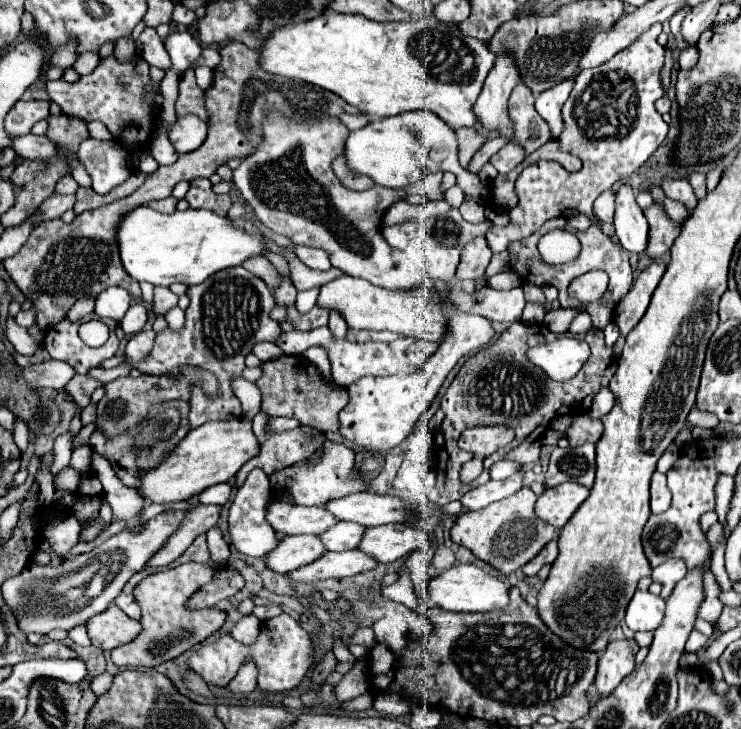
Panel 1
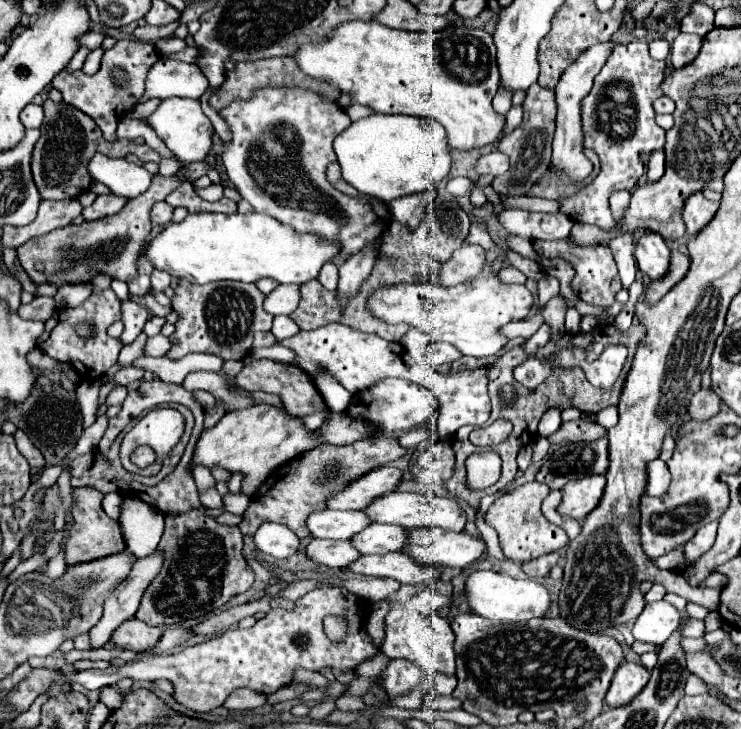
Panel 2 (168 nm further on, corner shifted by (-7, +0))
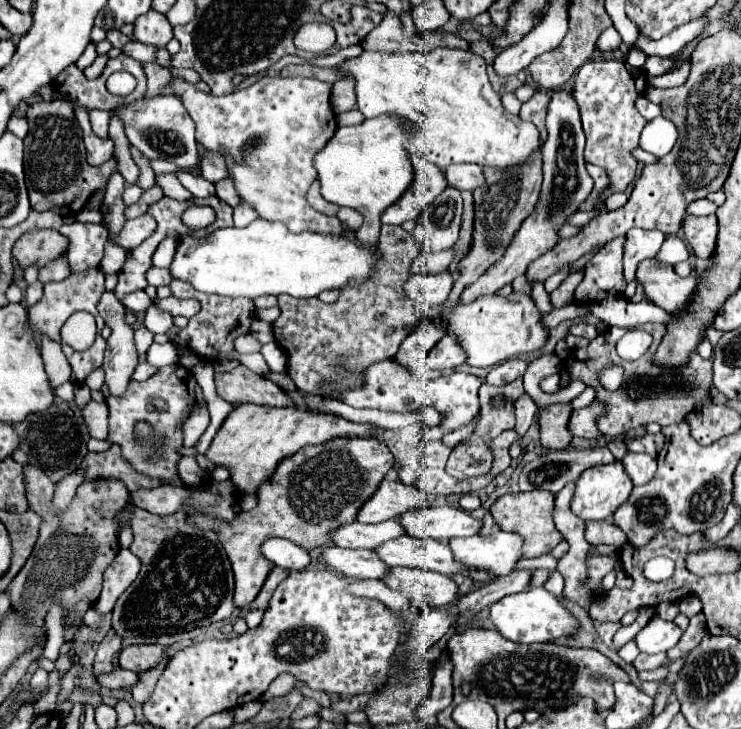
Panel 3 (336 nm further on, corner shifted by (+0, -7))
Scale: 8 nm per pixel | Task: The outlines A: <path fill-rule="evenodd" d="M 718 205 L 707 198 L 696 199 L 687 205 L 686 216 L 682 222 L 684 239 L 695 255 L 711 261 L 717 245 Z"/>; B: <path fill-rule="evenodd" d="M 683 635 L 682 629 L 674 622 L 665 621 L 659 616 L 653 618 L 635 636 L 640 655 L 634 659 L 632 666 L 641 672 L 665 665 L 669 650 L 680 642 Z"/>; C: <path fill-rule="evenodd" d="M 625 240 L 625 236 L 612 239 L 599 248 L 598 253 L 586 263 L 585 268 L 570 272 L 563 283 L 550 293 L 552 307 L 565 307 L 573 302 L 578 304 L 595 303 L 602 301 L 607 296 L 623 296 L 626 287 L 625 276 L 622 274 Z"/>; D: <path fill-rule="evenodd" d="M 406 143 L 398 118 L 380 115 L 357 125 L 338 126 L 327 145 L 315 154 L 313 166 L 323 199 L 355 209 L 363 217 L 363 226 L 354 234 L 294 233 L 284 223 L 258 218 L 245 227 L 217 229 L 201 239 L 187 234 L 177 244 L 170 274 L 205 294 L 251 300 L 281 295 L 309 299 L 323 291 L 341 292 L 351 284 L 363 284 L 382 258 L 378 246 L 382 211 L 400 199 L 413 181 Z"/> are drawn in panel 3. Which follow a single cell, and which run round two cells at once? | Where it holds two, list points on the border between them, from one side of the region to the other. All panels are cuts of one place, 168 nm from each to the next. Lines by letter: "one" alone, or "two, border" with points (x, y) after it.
A: two, border (715, 214), (700, 215), (686, 215)
B: two, border (640, 652), (652, 655), (658, 653), (667, 654)
C: two, border (584, 268), (582, 278), (573, 292), (575, 301)
D: two, border (354, 234), (358, 241), (366, 245), (377, 244)

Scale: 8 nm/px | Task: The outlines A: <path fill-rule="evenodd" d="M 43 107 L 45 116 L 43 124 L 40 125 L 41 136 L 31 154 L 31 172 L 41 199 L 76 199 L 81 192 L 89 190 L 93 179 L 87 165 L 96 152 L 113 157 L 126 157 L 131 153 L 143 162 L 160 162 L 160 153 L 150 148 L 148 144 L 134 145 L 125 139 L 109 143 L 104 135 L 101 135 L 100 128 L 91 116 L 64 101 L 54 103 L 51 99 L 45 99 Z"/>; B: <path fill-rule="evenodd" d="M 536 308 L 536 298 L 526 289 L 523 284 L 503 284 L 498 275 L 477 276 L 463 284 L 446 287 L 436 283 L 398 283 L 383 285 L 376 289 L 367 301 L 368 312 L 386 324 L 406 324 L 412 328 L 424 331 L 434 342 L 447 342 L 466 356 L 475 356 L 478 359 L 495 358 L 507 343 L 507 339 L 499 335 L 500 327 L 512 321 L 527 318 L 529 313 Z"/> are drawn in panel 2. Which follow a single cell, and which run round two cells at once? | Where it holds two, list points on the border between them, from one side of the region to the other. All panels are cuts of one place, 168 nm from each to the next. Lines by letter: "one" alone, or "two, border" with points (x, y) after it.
A: one
B: one

